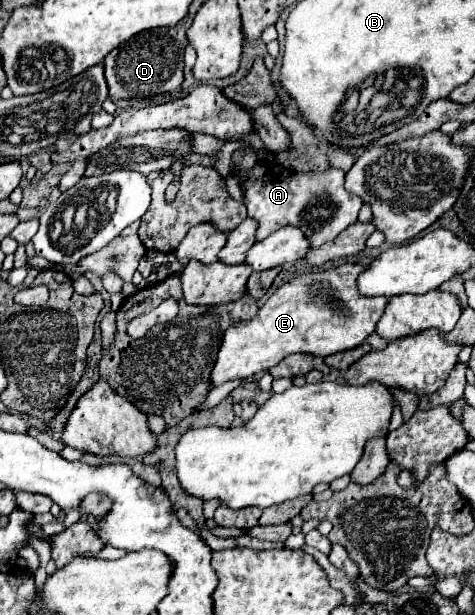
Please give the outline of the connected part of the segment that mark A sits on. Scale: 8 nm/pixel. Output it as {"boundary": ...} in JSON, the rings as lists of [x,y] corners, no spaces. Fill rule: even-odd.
{"boundary":[[[268,161],[256,163],[252,171],[240,171],[244,187],[244,203],[248,217],[258,221],[258,241],[284,225],[296,225],[312,241],[312,247],[322,247],[356,223],[362,199],[344,189],[344,171],[330,169],[324,173],[292,173]]]}

